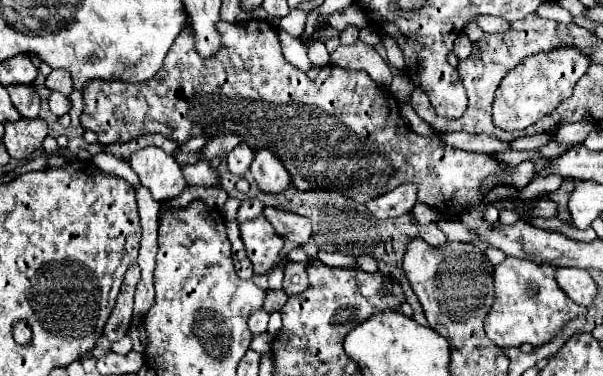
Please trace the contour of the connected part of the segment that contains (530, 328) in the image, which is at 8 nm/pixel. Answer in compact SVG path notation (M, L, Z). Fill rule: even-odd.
M506 258L502 264L496 266L496 270L494 270L496 302L484 322L486 334L496 346L512 348L512 346L520 346L524 342L528 342L532 346L542 346L542 344L550 342L568 320L586 314L584 306L578 306L576 302L568 300L568 296L562 290L558 290L554 272L556 272L554 266L548 266L548 264L540 266L532 260L520 260L520 258ZM528 282L534 282L538 286L536 298L526 296Z

